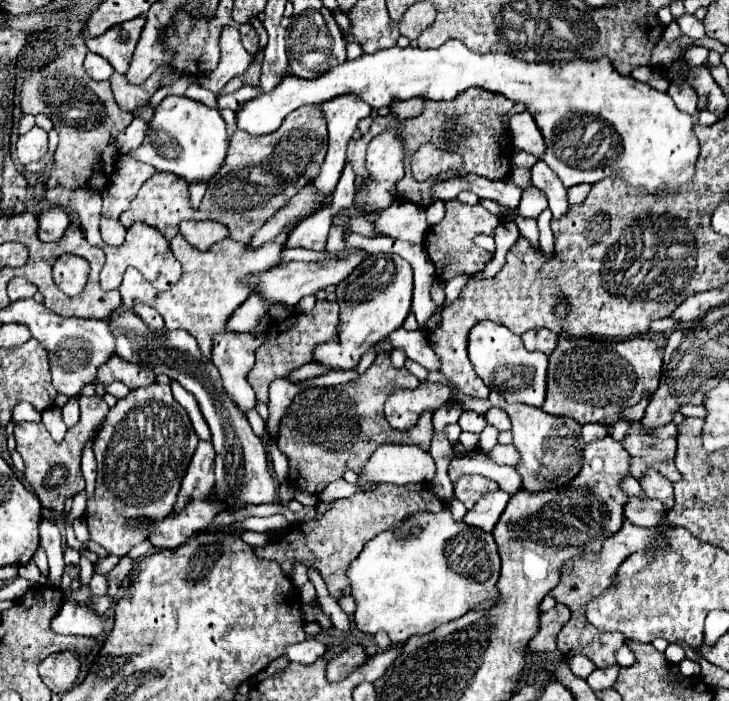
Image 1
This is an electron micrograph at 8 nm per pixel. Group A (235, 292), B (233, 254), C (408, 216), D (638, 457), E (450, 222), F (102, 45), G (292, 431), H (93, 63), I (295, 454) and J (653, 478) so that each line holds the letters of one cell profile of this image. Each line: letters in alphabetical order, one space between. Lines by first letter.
A B
C
D
E
F
G I
H
J

